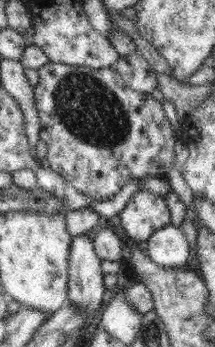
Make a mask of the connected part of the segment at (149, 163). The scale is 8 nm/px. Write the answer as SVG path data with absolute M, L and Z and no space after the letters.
M50 62L37 70L38 84L33 90L40 118L39 139L46 143L46 159L52 171L61 175L80 193L104 200L118 193L133 179L148 176L163 178L175 166L175 145L178 139L165 117L162 103L153 98L151 93L128 87L113 67L92 69Z

